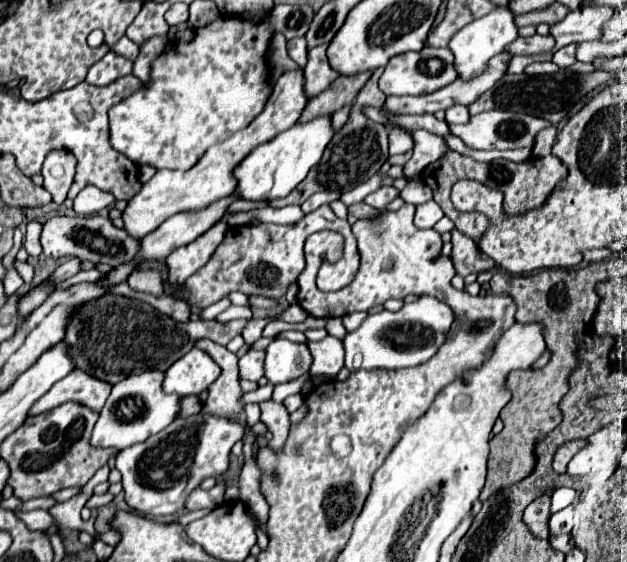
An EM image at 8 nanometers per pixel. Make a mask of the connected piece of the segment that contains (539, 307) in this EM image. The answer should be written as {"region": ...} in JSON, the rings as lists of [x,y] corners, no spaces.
{"region":[[[603,262],[589,264],[581,270],[549,268],[529,276],[515,276],[499,270],[491,278],[491,290],[495,294],[509,294],[517,302],[515,320],[519,322],[543,322],[547,324],[545,338],[551,346],[551,360],[541,370],[513,370],[507,376],[505,386],[511,392],[509,404],[501,410],[505,428],[491,438],[491,452],[487,460],[487,484],[479,496],[485,502],[491,494],[509,488],[533,472],[535,466],[535,444],[543,434],[549,434],[563,420],[559,410],[561,398],[569,390],[569,376],[579,368],[579,334],[591,330],[599,296],[595,284],[603,280]]]}

